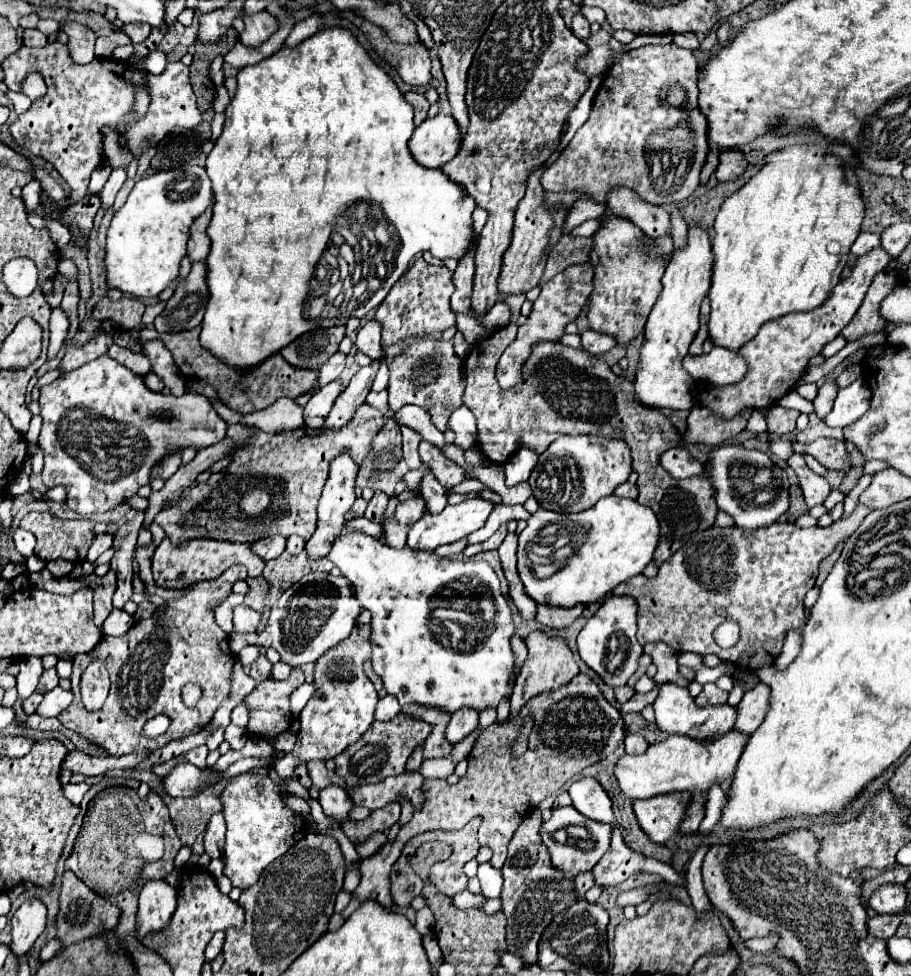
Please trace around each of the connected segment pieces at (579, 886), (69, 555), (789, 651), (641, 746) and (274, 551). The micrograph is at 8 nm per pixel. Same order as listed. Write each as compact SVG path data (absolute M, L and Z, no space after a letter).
M586 870L586 872L580 872L578 876L576 876L576 892L580 894L580 898L584 896L584 892L588 890L588 888L592 888L596 882L594 882L594 872L592 870Z
M30 512L22 518L20 528L36 536L36 556L50 560L70 560L82 562L86 556L86 546L96 538L96 522L92 520L62 520L52 514Z
M794 628L794 630L788 630L786 638L784 638L784 648L782 648L782 654L776 658L774 666L778 670L784 670L800 652L802 648L802 628Z
M628 734L626 740L624 740L624 746L626 746L626 754L644 754L648 750L648 742L644 736L640 734Z
M268 536L268 538L260 538L260 540L252 542L250 546L252 546L252 552L258 554L262 560L272 560L272 558L278 558L284 552L286 538Z

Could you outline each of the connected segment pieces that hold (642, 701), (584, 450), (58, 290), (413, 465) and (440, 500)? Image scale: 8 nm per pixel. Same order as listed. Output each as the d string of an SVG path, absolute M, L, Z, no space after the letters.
M658 688L650 690L648 694L634 694L628 702L624 702L624 706L620 708L620 714L626 716L630 712L640 712L646 704L652 704L656 700L656 694L658 694Z
M562 434L548 446L544 454L540 454L528 482L532 486L534 498L542 508L570 514L582 512L594 506L600 498L610 496L618 484L628 480L630 472L630 450L624 438Z
M59 275L42 283L41 288L50 308L55 308L60 305L64 295L64 288L61 284Z
M406 426L402 428L402 452L404 452L404 460L408 464L410 470L418 470L422 466L422 460L418 456L418 442L422 440L422 436Z
M430 470L422 476L422 482L420 482L420 494L422 494L422 498L426 500L430 514L440 514L440 512L444 510L448 490L434 478L434 474L432 474Z

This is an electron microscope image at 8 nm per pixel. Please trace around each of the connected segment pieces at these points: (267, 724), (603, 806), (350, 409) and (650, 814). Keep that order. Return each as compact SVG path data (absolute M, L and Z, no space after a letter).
M294 668L286 680L264 680L246 698L244 704L250 708L250 720L246 732L256 738L276 738L286 732L292 724L290 694L304 684L304 674Z
M580 778L568 788L568 792L574 808L586 814L586 818L608 824L614 822L612 800L596 778Z
M384 358L372 360L372 364L362 366L358 370L358 374L348 382L346 390L338 396L338 400L334 402L334 406L326 418L326 424L324 424L326 430L342 430L348 426L348 422L354 418L354 412L358 410L358 406L364 404L366 394L370 392L372 380L382 362L384 362Z
M672 792L652 796L648 800L636 800L634 812L638 816L638 824L650 836L650 840L662 844L682 836L680 824L688 816L690 802L690 792Z

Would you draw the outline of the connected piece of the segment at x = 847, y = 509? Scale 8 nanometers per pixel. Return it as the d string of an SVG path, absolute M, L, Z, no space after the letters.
M868 474L868 476L862 476L862 478L858 480L858 484L848 492L848 496L844 498L844 514L842 514L842 518L848 518L850 512L856 510L856 506L858 506L858 496L868 488L870 480L872 480L870 474Z

